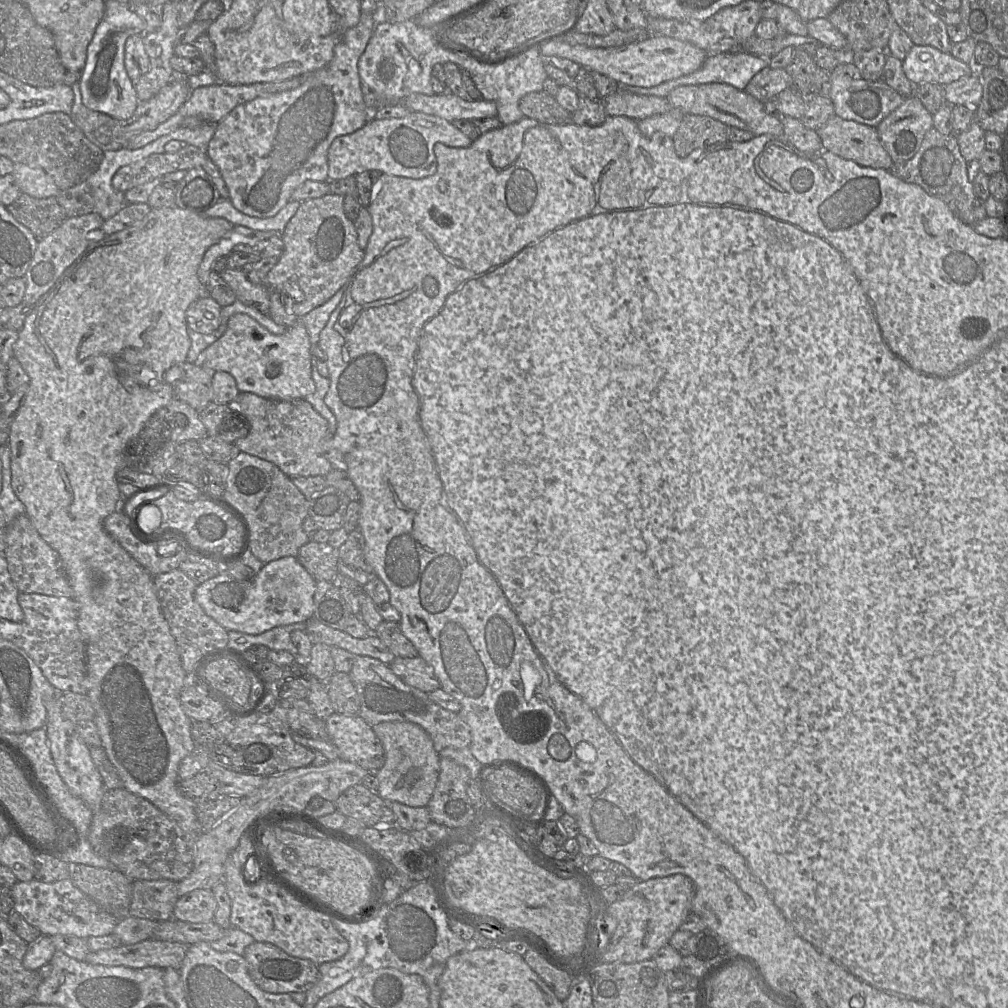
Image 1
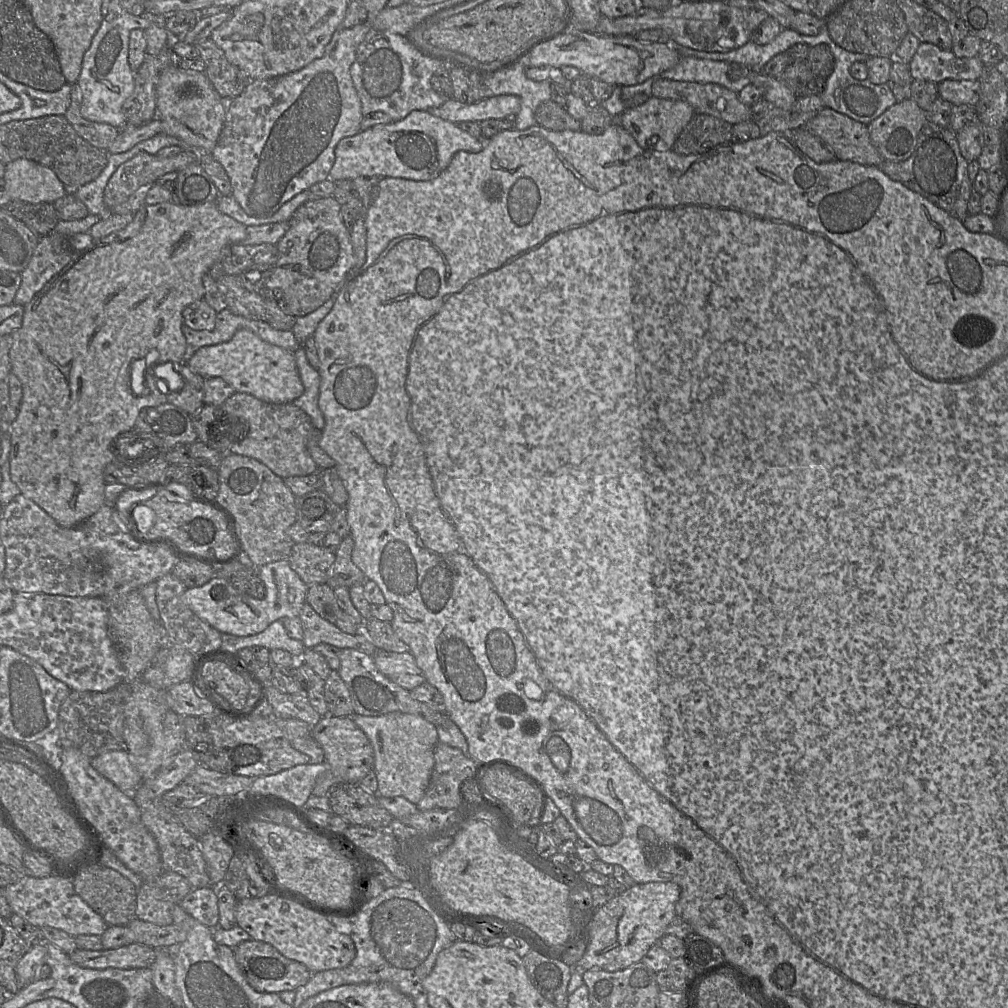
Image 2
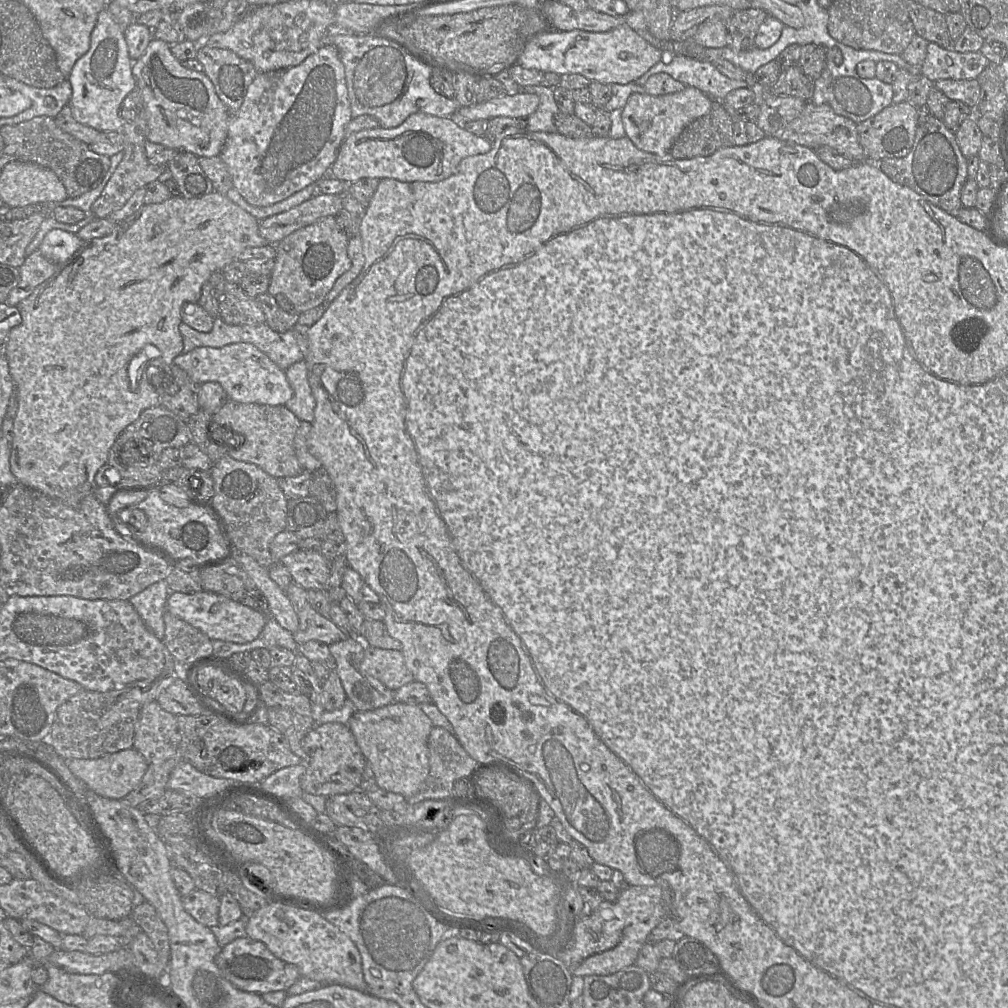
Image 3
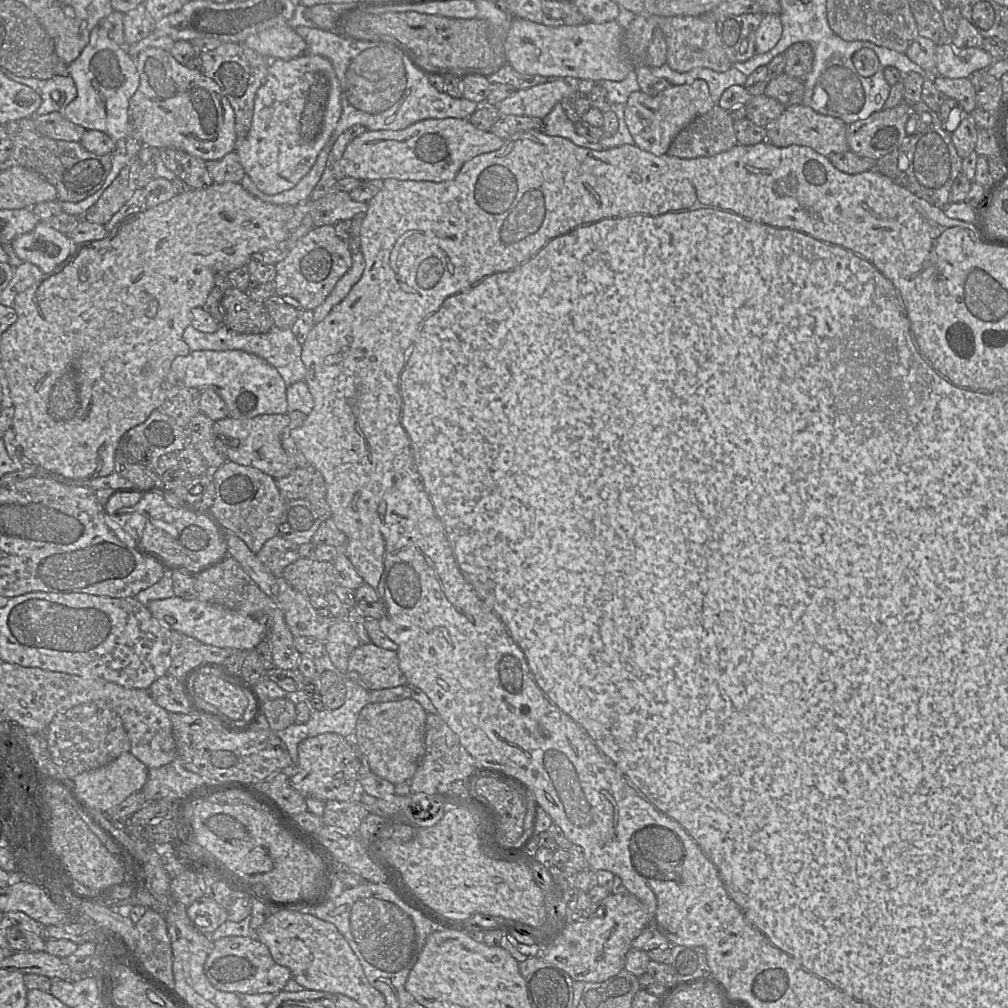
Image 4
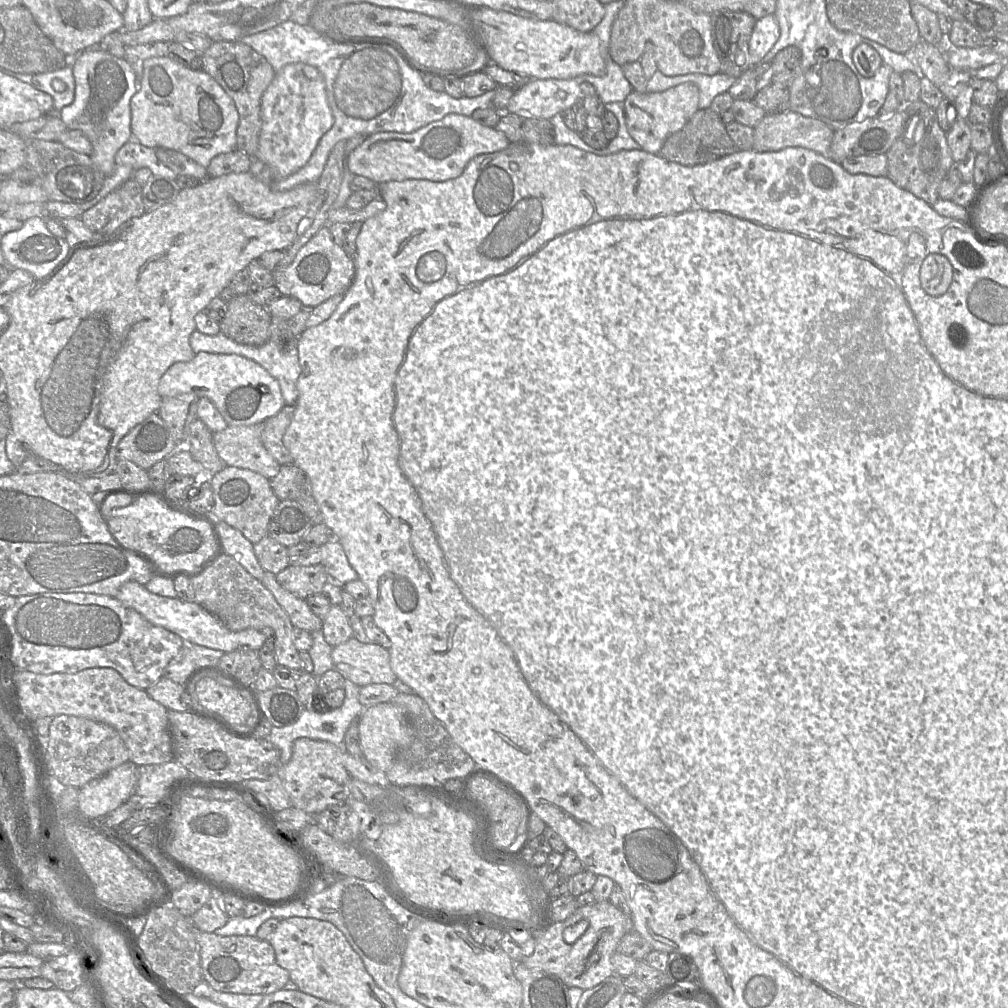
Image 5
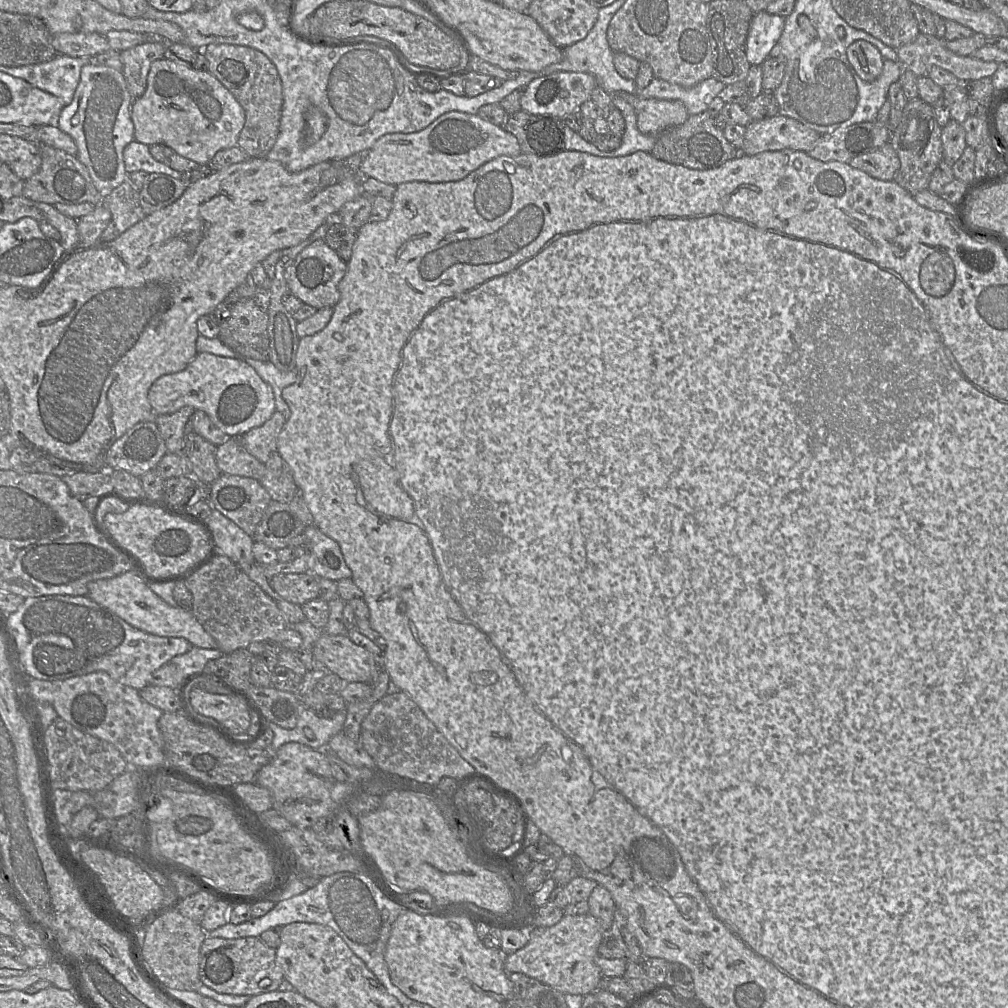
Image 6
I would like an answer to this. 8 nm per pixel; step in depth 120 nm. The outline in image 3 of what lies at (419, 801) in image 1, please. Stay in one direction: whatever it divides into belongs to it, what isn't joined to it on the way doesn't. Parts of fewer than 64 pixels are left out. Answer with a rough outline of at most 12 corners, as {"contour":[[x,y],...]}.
{"contour":[[419,705],[356,711],[348,727],[377,785],[406,798],[429,774]]}

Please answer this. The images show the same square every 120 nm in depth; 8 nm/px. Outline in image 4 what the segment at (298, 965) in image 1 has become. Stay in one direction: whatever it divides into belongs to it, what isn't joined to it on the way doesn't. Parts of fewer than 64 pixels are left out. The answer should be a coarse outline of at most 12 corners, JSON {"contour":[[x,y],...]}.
{"contour":[[256,937],[215,941],[216,989],[277,994],[292,978]]}

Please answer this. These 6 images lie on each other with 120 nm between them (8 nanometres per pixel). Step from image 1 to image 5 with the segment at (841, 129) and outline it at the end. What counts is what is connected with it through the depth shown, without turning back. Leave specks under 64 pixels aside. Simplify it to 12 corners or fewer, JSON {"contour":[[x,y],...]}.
{"contour":[[794,111],[767,114],[752,149],[828,153],[835,132]]}

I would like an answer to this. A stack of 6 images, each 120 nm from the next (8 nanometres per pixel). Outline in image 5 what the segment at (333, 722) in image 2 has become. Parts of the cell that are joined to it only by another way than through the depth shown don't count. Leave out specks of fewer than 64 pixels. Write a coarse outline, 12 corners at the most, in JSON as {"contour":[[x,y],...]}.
{"contour":[[305,737],[276,773],[315,817],[350,796],[342,745]]}

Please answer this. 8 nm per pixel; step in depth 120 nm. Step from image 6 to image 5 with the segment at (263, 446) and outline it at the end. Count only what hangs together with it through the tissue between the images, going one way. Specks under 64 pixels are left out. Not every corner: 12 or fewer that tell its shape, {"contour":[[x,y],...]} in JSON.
{"contour":[[285,405],[263,423],[261,440],[280,465],[293,464],[283,436],[295,413]]}

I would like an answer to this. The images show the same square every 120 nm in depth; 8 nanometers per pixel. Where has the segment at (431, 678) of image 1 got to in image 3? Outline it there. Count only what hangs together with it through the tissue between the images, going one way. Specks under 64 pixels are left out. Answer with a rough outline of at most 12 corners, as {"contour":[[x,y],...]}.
{"contour":[[365,645],[360,671],[390,690],[415,681],[398,650]]}

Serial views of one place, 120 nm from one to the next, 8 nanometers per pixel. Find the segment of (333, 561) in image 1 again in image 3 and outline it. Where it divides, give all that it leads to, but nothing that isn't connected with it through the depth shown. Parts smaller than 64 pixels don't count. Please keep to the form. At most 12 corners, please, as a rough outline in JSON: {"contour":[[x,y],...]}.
{"contour":[[299,549],[281,559],[294,584],[326,590],[332,561]]}

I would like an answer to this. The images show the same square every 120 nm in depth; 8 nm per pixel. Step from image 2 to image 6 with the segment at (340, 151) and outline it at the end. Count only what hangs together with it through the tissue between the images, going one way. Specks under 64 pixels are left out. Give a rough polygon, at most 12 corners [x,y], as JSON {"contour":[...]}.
{"contour":[[451,111],[418,132],[382,136],[364,178],[395,186],[464,179],[517,138]]}

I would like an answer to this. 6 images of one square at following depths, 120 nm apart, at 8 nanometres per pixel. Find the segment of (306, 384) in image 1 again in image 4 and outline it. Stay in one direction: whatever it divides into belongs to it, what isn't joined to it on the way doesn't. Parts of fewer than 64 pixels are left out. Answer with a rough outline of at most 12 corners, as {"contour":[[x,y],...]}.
{"contour":[[242,350],[176,357],[166,389],[212,388],[229,416],[289,414],[287,385]]}

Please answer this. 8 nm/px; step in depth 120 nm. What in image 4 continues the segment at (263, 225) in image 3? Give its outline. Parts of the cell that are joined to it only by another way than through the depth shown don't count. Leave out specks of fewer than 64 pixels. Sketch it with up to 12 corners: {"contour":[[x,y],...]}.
{"contour":[[334,191],[294,206],[286,222],[297,229],[305,215],[315,227],[335,225],[366,213],[368,203]]}

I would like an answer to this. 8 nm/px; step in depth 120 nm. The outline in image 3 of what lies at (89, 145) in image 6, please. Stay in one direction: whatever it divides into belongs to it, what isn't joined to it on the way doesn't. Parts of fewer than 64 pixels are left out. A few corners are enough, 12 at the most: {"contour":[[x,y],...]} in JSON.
{"contour":[[106,7],[68,80],[73,118],[118,131],[136,87],[123,30]]}

